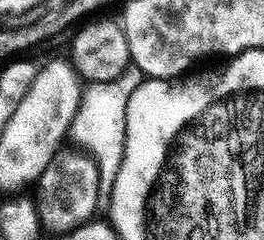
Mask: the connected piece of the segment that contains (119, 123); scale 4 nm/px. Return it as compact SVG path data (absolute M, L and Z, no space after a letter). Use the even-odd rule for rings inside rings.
M130 67L114 81L98 81L89 84L83 90L80 106L72 120L70 137L77 146L86 150L96 158L96 166L100 172L98 179L98 195L102 199L111 198L114 179L120 170L124 158L124 132L126 131L126 107L130 103L130 95L140 86L142 74L139 69Z

